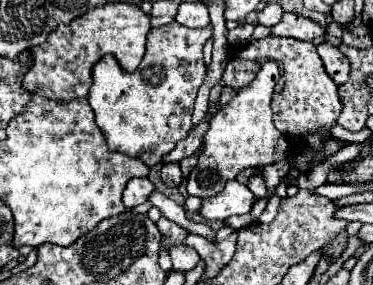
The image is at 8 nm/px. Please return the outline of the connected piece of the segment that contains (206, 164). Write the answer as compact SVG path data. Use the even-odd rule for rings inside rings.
M272 60L264 62L254 82L238 90L238 94L222 110L218 110L216 116L210 120L210 128L204 136L206 148L200 154L198 164L192 168L188 176L190 196L212 198L218 192L222 192L224 184L228 180L234 180L238 172L246 168L262 168L266 164L274 164L288 156L290 144L286 142L286 136L282 136L282 132L274 128L272 108L270 108L272 92L278 78L280 78L278 64Z

